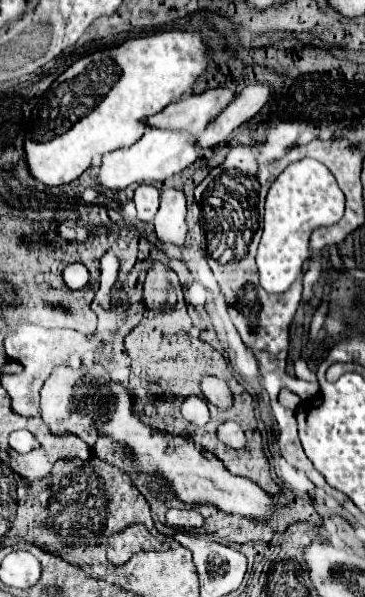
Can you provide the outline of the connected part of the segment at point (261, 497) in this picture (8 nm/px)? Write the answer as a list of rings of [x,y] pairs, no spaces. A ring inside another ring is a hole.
[[[100,360],[88,366],[82,364],[80,368],[60,366],[58,370],[52,372],[52,376],[42,386],[40,392],[42,418],[46,420],[46,424],[50,424],[52,432],[58,430],[72,432],[90,446],[94,446],[100,434],[112,440],[126,442],[132,448],[134,462],[138,462],[140,470],[148,474],[156,474],[158,478],[164,478],[168,484],[172,484],[170,488],[182,502],[186,504],[206,502],[228,514],[238,514],[256,520],[266,520],[274,516],[278,508],[274,496],[270,496],[252,480],[230,474],[222,464],[206,458],[202,450],[196,448],[186,438],[172,436],[168,432],[160,432],[144,426],[132,414],[130,408],[132,408],[132,396],[126,392],[126,388],[116,386],[110,380]]]

